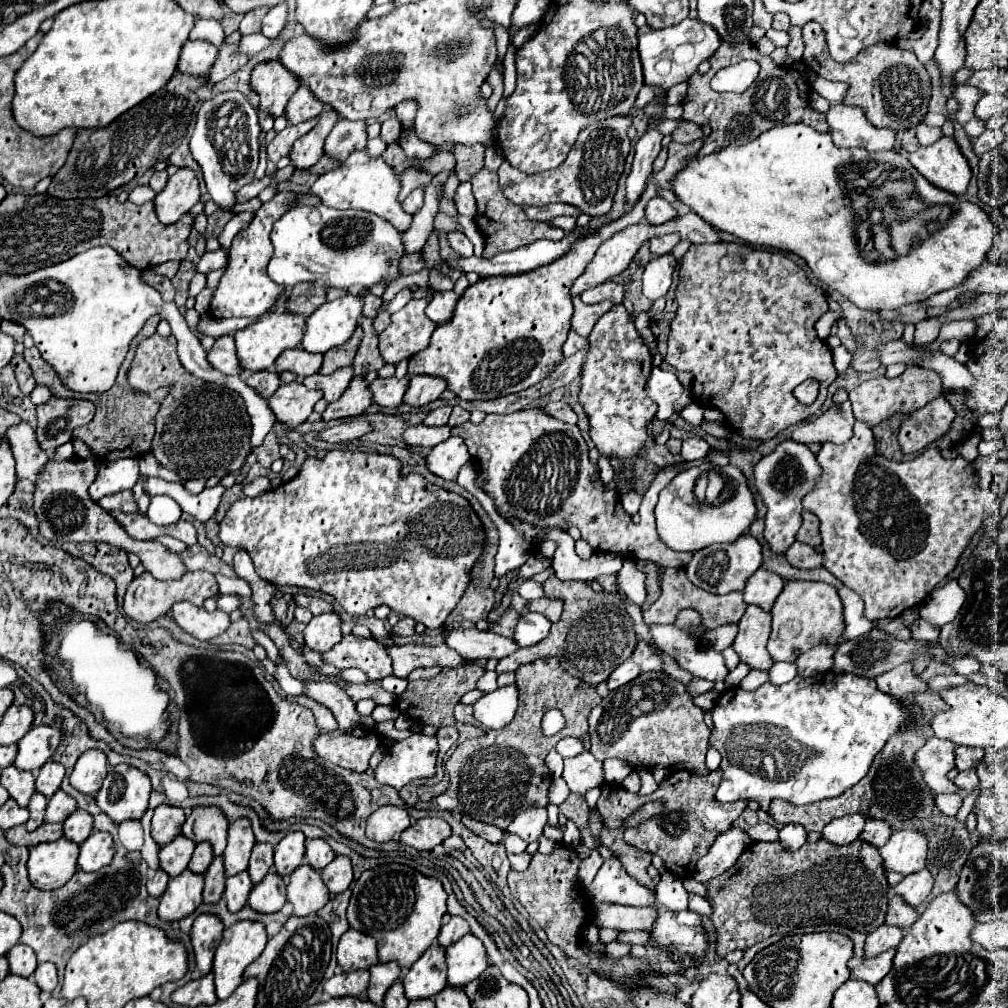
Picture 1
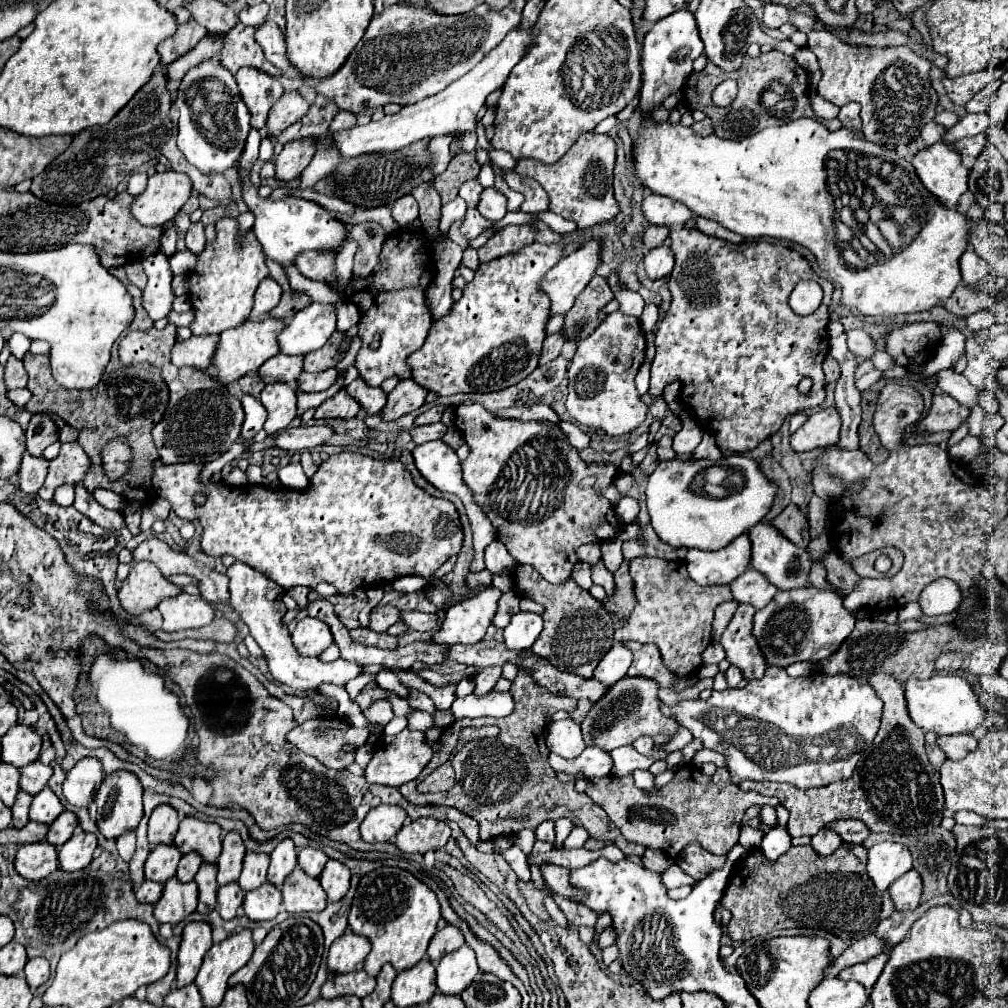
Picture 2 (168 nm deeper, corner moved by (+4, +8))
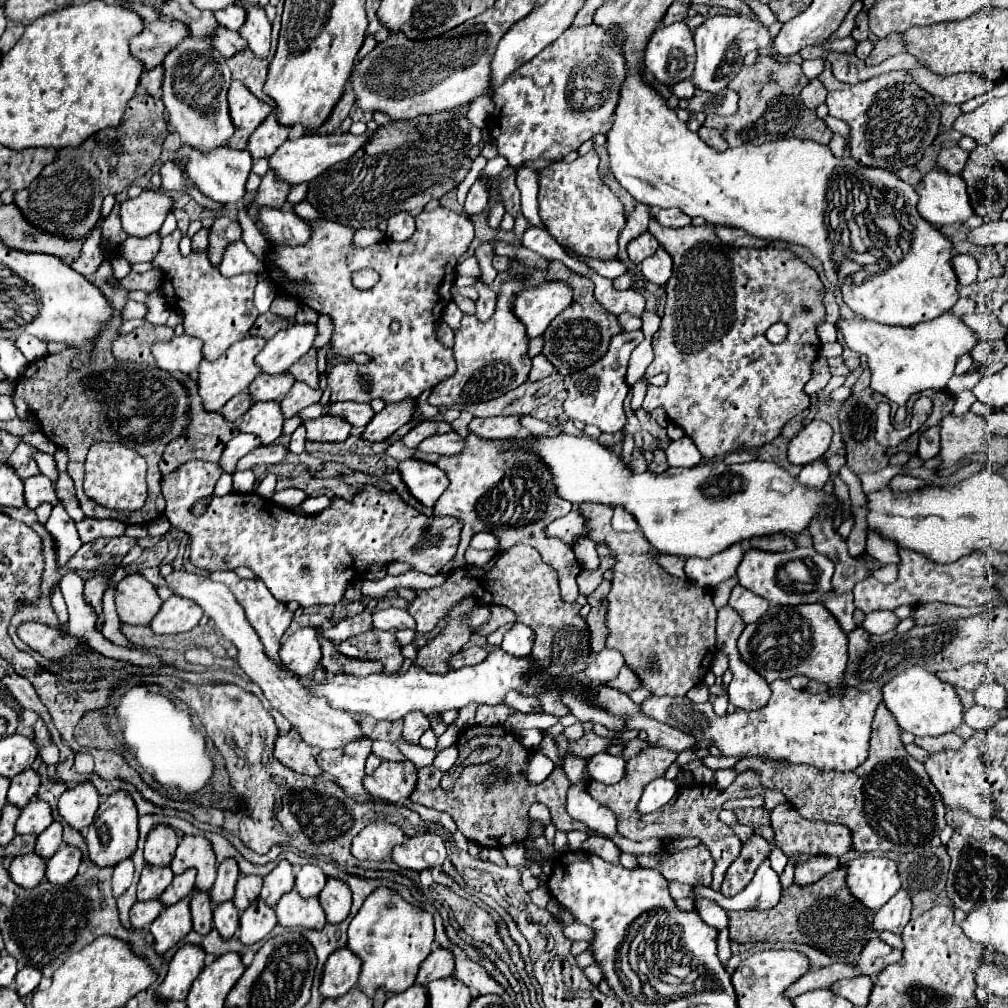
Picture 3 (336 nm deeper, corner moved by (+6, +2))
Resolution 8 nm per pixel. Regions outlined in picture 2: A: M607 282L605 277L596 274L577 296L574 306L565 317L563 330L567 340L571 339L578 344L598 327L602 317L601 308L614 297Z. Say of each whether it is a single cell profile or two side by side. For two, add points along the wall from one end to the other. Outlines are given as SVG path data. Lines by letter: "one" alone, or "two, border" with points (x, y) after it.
A: one

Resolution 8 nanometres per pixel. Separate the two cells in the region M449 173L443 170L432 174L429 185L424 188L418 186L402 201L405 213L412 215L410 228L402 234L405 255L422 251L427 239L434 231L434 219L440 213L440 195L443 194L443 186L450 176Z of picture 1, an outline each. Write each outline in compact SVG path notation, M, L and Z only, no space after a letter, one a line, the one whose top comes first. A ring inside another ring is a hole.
M441 171L432 174L429 185L424 187L424 204L421 210L412 216L412 224L406 233L402 234L404 254L413 254L422 251L432 231L434 231L434 219L439 210L440 195L443 194L445 181L449 171Z
M418 186L417 188L414 189L414 191L411 191L407 198L404 201L402 201L402 206L405 213L408 213L409 215L412 216L414 216L421 210L423 204L424 204L424 188L421 186Z

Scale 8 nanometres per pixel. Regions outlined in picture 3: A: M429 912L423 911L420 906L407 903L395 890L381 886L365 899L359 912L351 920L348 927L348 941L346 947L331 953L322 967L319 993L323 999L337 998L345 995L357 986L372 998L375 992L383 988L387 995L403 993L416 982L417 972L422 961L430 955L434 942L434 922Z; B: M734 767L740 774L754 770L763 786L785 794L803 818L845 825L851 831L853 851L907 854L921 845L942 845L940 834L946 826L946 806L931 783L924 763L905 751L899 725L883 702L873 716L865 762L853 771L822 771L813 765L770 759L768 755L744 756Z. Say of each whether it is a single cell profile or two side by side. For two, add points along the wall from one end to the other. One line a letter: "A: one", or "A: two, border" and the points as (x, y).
A: two, border (345, 947), (359, 960), (360, 969), (356, 985)
B: one

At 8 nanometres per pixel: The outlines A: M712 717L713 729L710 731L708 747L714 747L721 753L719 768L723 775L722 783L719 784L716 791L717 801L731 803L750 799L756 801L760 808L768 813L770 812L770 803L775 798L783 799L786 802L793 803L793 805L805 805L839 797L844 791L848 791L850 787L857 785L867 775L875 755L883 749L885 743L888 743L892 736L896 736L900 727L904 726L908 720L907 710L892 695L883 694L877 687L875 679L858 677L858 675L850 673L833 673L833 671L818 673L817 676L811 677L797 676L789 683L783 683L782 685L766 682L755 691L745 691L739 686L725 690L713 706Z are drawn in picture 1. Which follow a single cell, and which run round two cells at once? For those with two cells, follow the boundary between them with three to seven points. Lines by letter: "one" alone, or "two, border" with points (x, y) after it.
A: one

